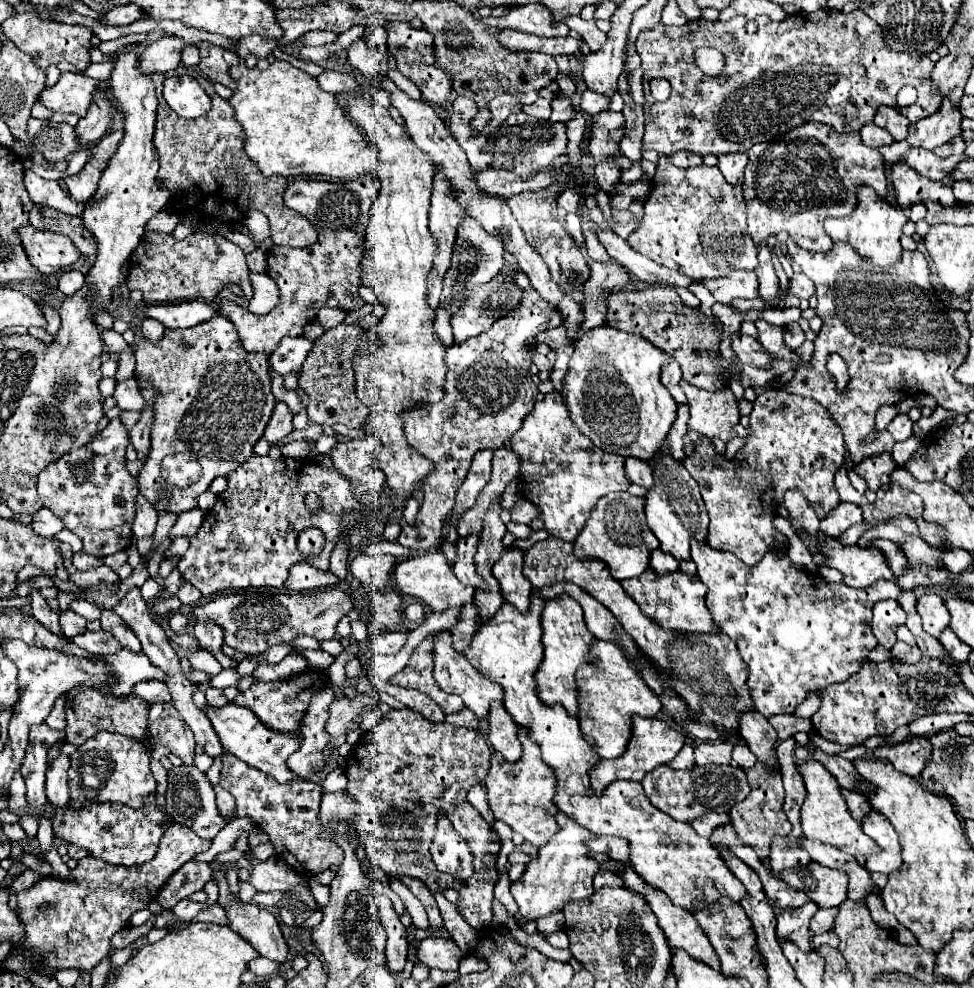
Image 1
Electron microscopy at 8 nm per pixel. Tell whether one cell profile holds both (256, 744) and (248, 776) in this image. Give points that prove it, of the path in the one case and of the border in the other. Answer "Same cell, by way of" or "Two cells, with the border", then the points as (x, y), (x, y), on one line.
Two cells, with the border (225, 752), (235, 755), (244, 763), (250, 765), (250, 767), (259, 769), (262, 773), (270, 775), (276, 781), (287, 784)

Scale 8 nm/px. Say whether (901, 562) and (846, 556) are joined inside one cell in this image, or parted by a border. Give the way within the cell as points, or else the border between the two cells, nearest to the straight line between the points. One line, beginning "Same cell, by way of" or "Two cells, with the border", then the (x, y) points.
Two cells, with the border (870, 546), (877, 547), (880, 551), (882, 551), (884, 557), (886, 557), (886, 561), (889, 565), (889, 568), (892, 570), (893, 578)

